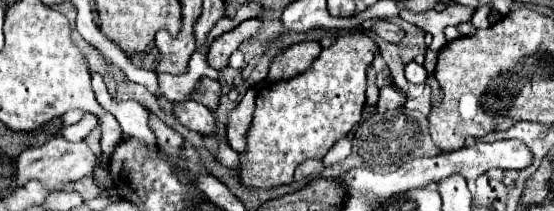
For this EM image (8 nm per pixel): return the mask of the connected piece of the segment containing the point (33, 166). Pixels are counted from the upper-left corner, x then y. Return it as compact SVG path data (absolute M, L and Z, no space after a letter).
M62 135L50 137L42 147L30 147L18 157L18 173L16 173L16 185L24 187L28 181L40 181L46 189L60 189L68 181L78 181L86 175L92 175L98 165L106 165L108 159L100 161L86 145L86 141L72 143L66 141Z

